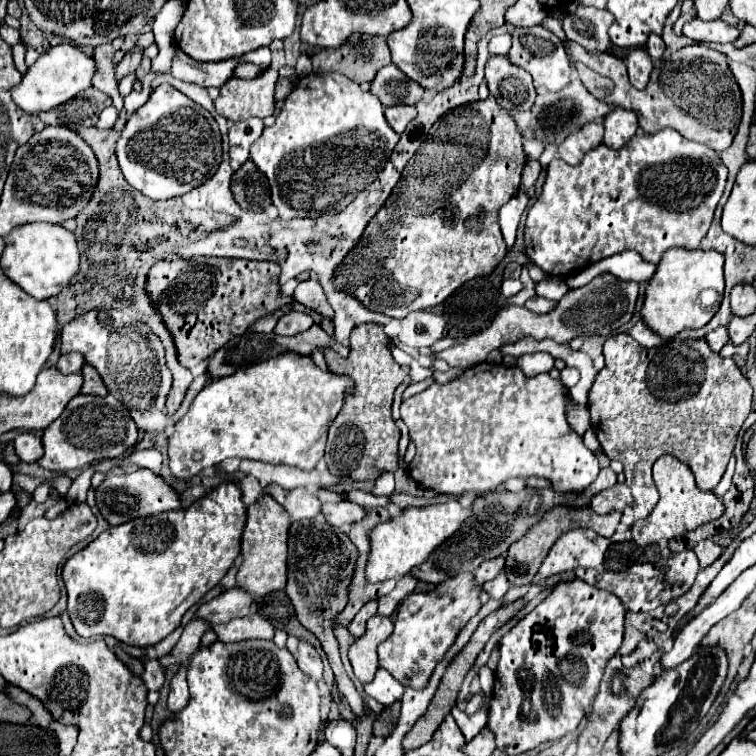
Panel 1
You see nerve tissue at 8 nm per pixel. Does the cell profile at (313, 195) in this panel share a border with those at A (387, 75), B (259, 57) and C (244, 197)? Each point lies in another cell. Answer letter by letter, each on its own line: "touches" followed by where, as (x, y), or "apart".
A: touches (377, 98)
B: apart
C: touches (264, 175)

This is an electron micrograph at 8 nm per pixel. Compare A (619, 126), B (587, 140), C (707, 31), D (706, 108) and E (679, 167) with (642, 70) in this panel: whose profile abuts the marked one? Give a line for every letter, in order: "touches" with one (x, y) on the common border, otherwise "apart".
A: apart
B: apart
C: apart
D: touches (647, 83)
E: apart

